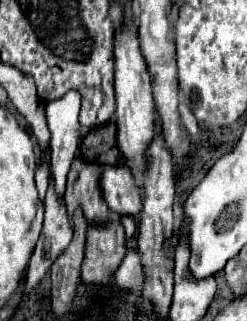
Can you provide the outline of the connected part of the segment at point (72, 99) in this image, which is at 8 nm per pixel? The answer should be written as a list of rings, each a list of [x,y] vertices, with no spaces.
[[[69,90],[63,98],[47,102],[47,124],[51,130],[51,172],[55,180],[55,192],[63,196],[67,172],[83,140],[83,128],[79,124],[81,94]]]

